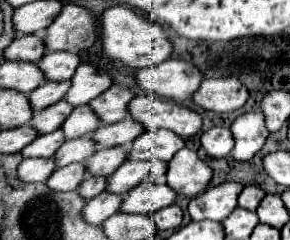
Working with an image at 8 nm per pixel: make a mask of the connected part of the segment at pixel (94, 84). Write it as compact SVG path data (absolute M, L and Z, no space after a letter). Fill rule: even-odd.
M81 63L77 67L77 73L71 79L71 89L67 91L65 99L73 107L85 105L85 103L93 101L95 97L99 97L101 93L105 93L105 89L109 89L111 85L113 85L113 81L111 81L111 77L107 73L97 71L89 63Z

